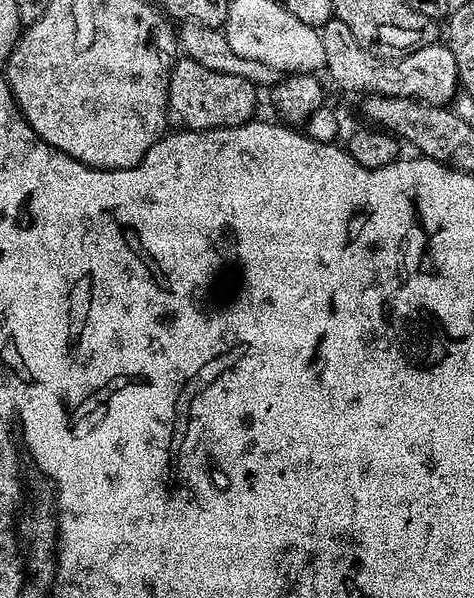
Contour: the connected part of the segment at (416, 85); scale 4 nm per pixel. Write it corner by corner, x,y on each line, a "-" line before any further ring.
331,19
319,29
323,52
326,54
324,68
328,76
340,88
359,94
382,94
420,100
423,104
447,105
457,95
458,77
454,54
447,43
437,42
430,46
422,46
422,50
414,50
399,58
377,58
371,56
350,34
346,22

